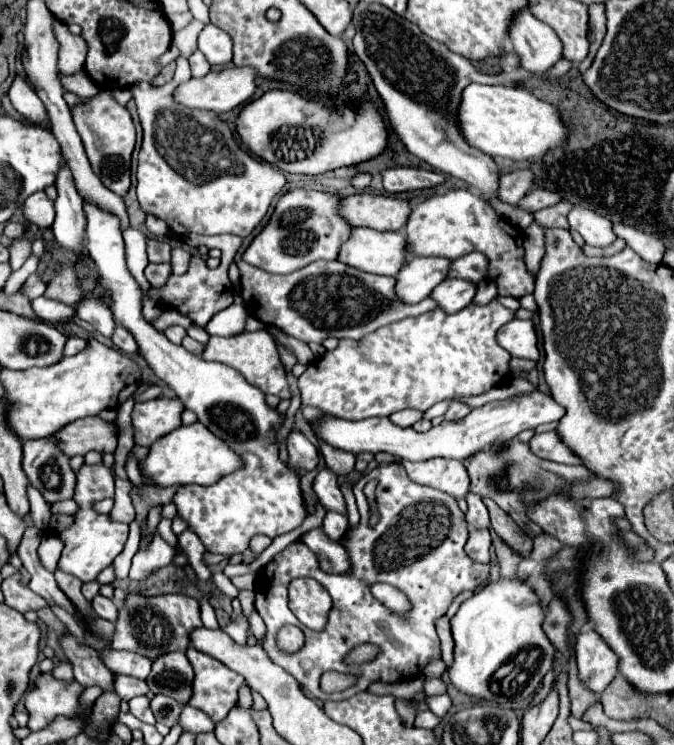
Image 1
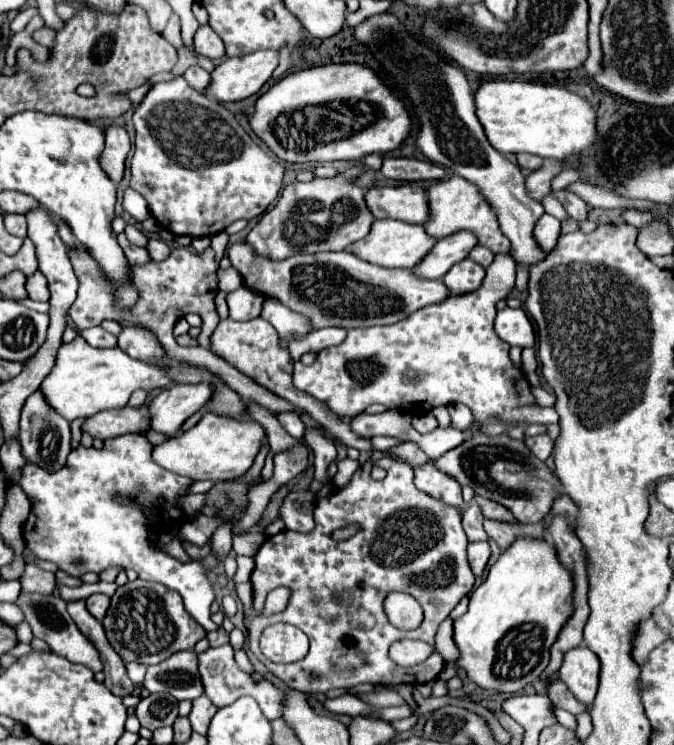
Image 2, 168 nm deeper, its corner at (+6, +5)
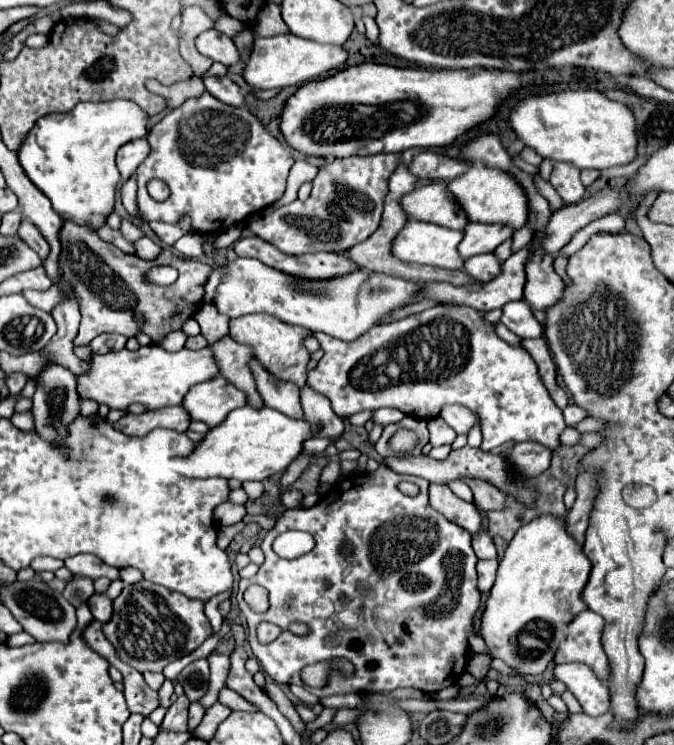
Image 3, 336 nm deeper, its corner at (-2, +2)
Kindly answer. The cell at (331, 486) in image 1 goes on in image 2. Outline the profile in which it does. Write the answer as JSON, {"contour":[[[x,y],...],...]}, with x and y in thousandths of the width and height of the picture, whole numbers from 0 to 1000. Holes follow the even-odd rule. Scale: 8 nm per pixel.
{"contour":[[[458,576],[458,579],[453,579],[453,595],[461,600],[464,613],[467,613],[464,616],[464,627],[467,627],[464,643],[479,651],[488,651],[491,643],[488,643],[485,630],[500,613],[500,603],[497,603],[494,592],[482,589],[470,576]]]}

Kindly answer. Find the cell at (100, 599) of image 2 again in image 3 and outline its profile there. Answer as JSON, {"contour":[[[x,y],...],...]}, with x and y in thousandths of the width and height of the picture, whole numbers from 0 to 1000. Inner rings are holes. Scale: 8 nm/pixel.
{"contour":[[[138,797],[138,800],[129,805],[129,813],[132,813],[138,830],[147,832],[147,835],[153,835],[153,838],[162,832],[162,827],[165,827],[165,821],[168,821],[165,805],[162,805],[156,797]]]}

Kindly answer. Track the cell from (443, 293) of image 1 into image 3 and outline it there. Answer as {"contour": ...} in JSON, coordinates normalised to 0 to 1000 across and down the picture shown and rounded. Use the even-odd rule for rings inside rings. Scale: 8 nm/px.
{"contour":[[[708,341],[690,352],[690,362],[714,379],[726,379],[743,365],[743,352],[734,341]]]}

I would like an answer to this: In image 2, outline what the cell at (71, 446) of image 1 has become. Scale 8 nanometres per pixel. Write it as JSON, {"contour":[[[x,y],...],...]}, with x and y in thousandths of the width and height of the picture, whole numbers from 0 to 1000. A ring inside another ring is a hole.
{"contour":[[[180,546],[180,549],[159,549],[135,557],[120,570],[120,579],[132,581],[138,589],[168,589],[188,581],[215,581],[215,570],[221,570],[221,554],[215,546]]]}

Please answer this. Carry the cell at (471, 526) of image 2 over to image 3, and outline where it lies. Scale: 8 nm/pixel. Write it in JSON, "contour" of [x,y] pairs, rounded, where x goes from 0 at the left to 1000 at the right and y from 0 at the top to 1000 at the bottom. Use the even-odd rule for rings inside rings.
{"contour":[[[723,711],[714,714],[714,719],[702,722],[702,738],[714,752],[726,752],[726,749],[737,749],[737,738],[734,730],[728,725],[728,719],[723,717]]]}

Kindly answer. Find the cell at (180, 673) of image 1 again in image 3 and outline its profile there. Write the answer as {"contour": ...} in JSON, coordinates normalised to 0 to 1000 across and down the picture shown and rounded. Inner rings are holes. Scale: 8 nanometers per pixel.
{"contour":[[[307,883],[283,889],[266,907],[263,913],[272,923],[272,929],[280,934],[280,940],[295,940],[304,934],[307,921],[310,921],[310,891]]]}

